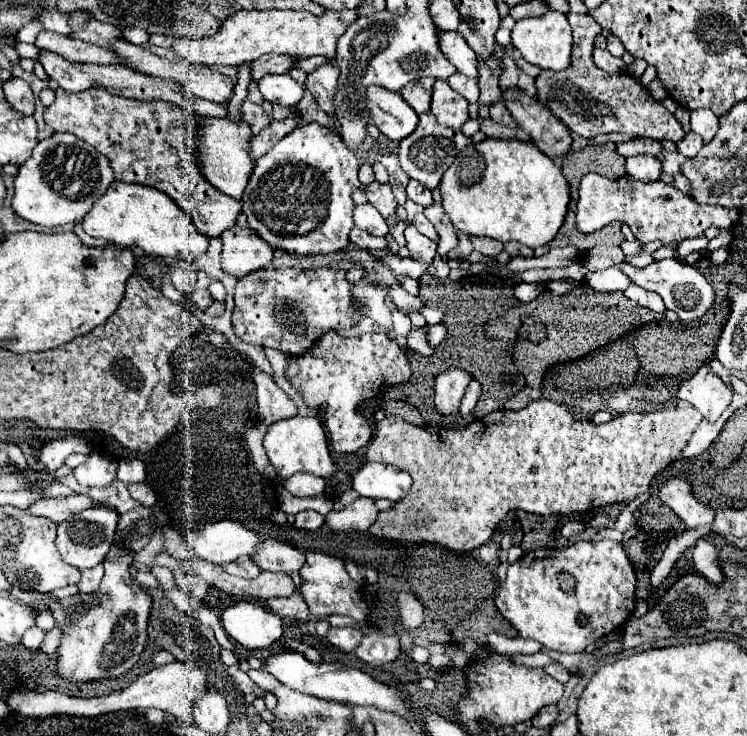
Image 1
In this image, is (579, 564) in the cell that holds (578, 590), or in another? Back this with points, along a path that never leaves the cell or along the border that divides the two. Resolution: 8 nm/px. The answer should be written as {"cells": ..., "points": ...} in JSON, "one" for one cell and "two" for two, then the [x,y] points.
{"cells":"one","points":[[583,577]]}

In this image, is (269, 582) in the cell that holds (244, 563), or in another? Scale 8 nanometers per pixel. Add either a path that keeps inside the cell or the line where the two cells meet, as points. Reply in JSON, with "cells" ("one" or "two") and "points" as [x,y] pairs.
{"cells":"two","points":[[222,565],[222,568],[228,574],[231,574],[232,576],[239,576],[240,578],[245,579],[257,578],[260,575],[261,571]]}

